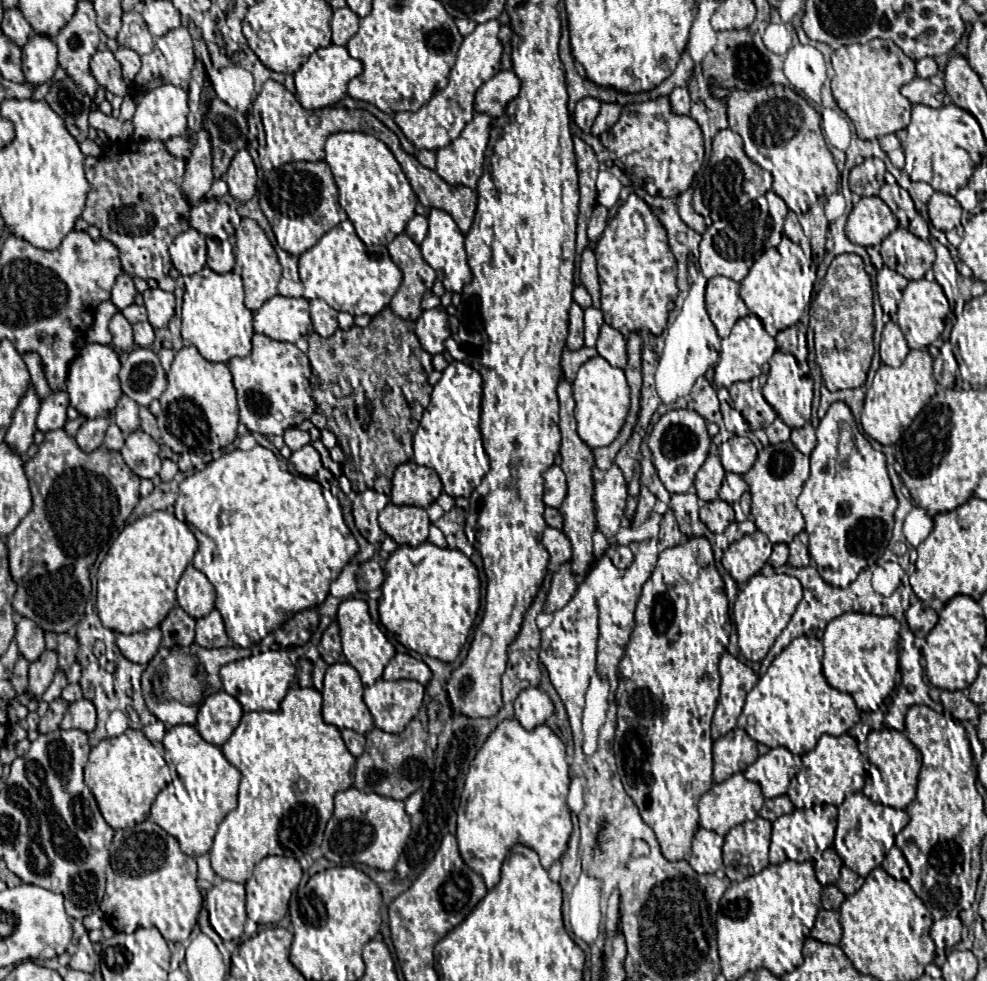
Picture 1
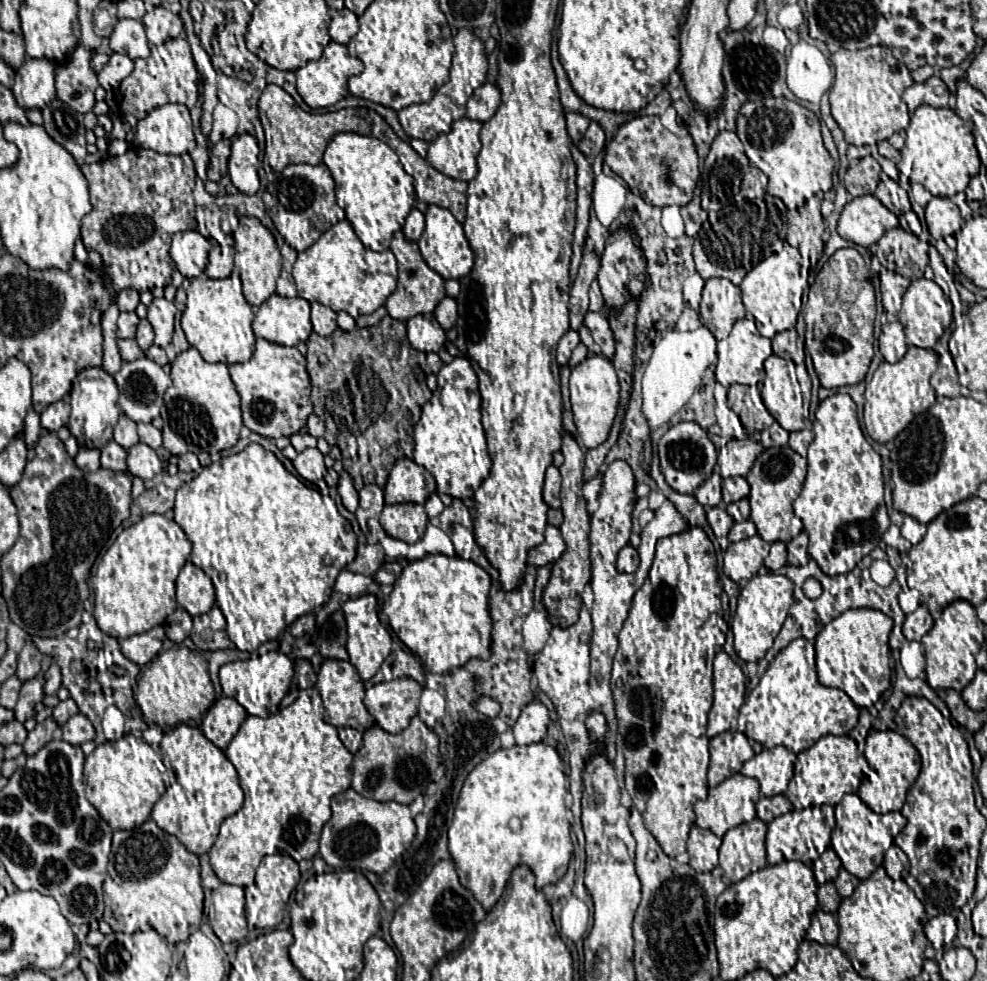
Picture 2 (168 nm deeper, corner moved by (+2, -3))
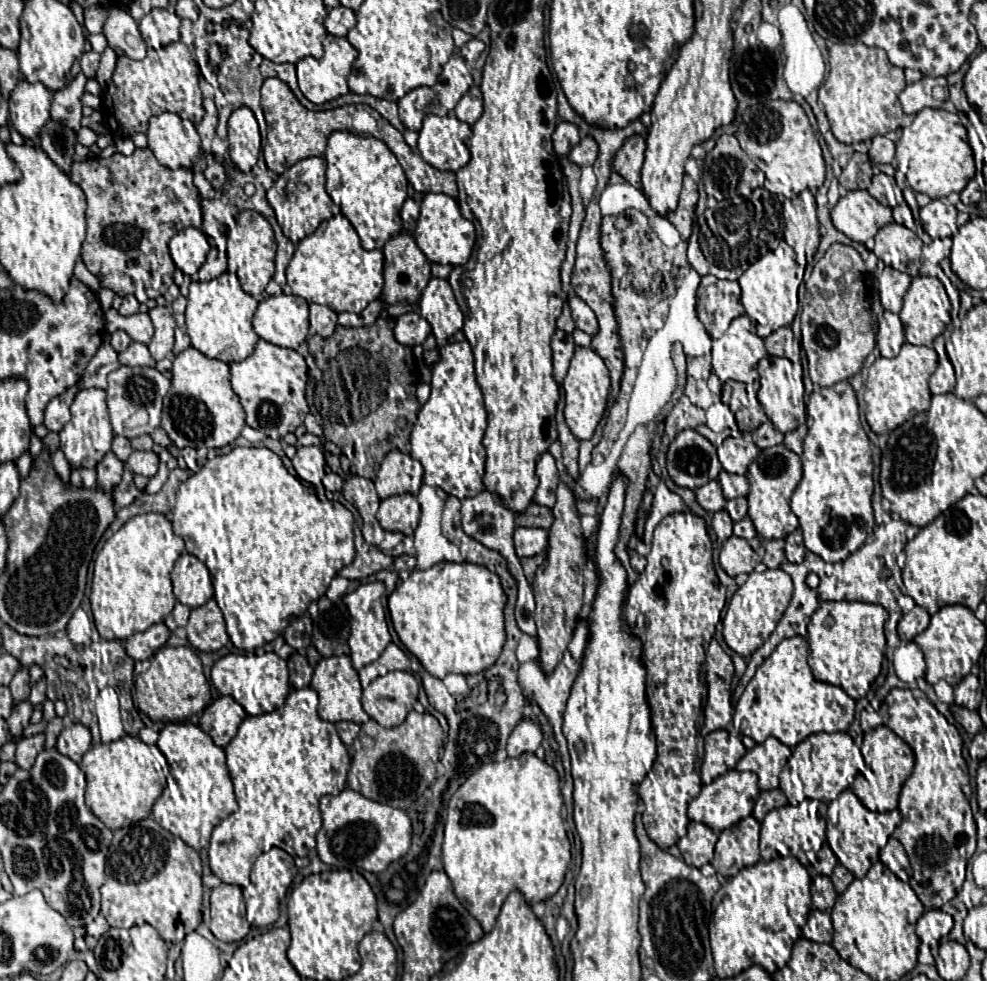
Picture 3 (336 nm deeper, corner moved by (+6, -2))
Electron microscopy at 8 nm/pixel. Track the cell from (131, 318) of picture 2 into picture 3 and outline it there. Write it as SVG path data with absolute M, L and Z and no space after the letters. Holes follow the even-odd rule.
M116 330L114 334L110 334L110 344L114 346L114 350L116 350L116 352L124 350L130 342L132 342L132 338L130 338L124 330Z

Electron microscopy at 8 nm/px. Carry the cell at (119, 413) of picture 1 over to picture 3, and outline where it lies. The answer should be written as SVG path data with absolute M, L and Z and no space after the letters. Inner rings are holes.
M114 436L114 440L112 440L112 452L122 460L122 462L126 462L126 458L130 456L130 452L132 452L132 446L130 446L130 440L128 438L122 438L122 436Z

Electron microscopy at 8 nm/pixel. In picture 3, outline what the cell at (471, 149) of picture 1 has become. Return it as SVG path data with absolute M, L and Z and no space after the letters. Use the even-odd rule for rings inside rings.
M428 114L418 134L420 156L438 170L458 172L470 160L470 150L466 146L470 134L472 126L458 120L454 114L442 118Z

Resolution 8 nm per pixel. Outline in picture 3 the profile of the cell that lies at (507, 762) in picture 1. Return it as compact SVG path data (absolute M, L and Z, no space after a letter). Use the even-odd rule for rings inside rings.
M530 752L506 758L504 762L480 766L450 798L442 844L444 872L448 874L458 900L482 924L484 932L494 928L500 906L512 890L520 890L530 904L536 904L538 900L550 898L562 886L570 862L570 840L560 814L562 804L564 798L560 792L558 772L554 766Z

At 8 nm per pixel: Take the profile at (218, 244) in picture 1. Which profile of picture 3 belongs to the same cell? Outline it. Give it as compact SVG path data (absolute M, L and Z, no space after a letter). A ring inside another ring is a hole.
M212 246L208 256L206 256L206 262L202 264L202 268L198 272L198 278L200 280L212 280L224 272L226 272L226 254L222 250L218 250L216 246Z

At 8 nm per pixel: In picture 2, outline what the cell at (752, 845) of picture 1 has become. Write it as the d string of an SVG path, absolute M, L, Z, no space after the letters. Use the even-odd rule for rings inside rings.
M758 817L750 823L742 823L730 829L722 837L720 869L726 885L744 879L746 875L766 865L766 823Z

